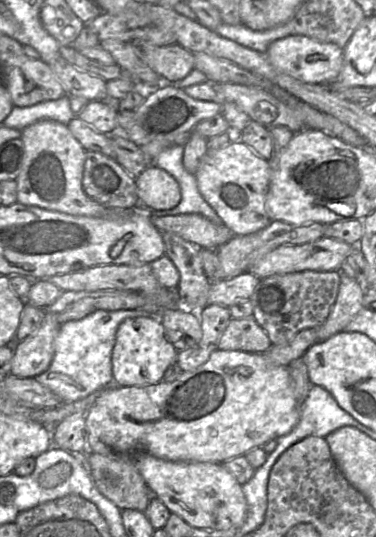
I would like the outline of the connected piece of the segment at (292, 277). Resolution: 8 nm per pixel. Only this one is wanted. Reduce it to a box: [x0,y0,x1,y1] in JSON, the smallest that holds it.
[250,270,340,345]

